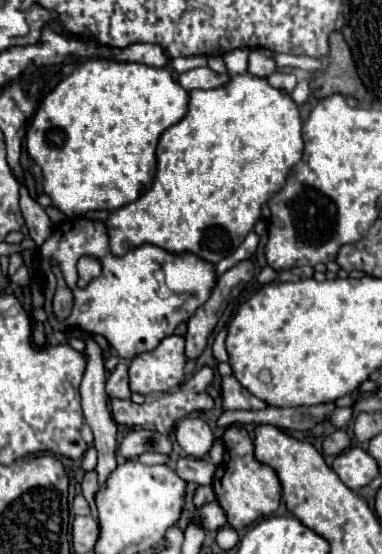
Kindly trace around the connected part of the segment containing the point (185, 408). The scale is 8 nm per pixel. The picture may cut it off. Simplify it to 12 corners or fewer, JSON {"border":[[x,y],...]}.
{"border":[[214,369],[186,387],[136,405],[114,399],[114,421],[170,435],[180,419],[208,411]]}

